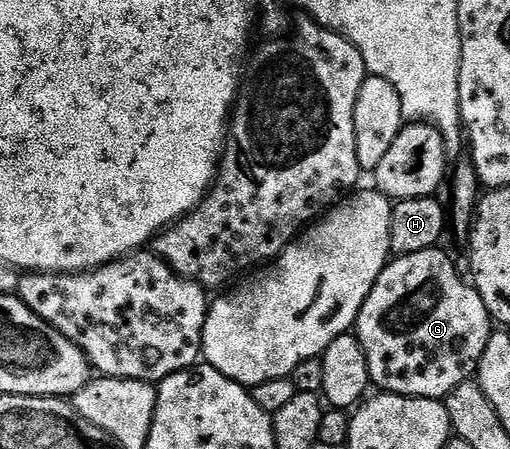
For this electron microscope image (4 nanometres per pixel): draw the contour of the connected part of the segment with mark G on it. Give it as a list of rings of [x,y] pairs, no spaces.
[[[435,246],[391,259],[360,310],[356,335],[362,343],[370,382],[375,389],[397,396],[442,400],[478,371],[478,363],[492,333],[492,317],[477,288],[473,283],[462,281],[453,262],[440,249]]]

